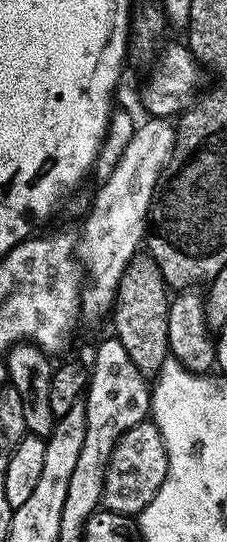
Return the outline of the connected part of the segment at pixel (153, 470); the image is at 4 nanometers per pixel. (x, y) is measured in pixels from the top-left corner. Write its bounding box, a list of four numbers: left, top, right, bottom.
[101,420,168,515]

